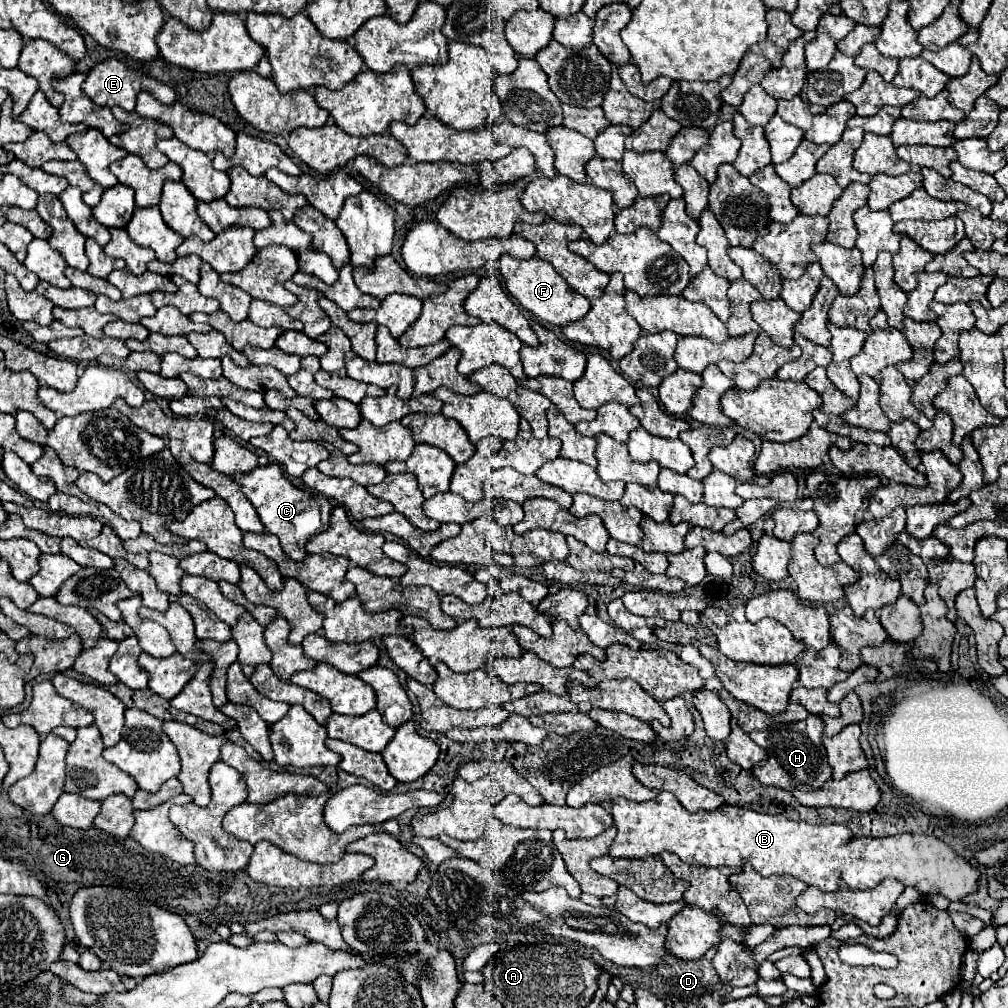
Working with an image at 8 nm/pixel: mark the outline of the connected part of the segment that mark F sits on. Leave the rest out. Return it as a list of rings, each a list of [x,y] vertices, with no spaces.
[[[503,255],[501,257],[501,275],[505,279],[505,287],[511,293],[511,297],[515,297],[521,307],[525,307],[527,311],[531,311],[533,315],[537,315],[539,319],[543,319],[547,323],[567,325],[567,323],[583,319],[589,313],[591,301],[587,297],[579,295],[577,291],[569,289],[567,283],[561,279],[561,275],[557,275],[555,267],[547,261],[541,261],[539,257],[533,257],[529,261],[519,261],[509,255]]]

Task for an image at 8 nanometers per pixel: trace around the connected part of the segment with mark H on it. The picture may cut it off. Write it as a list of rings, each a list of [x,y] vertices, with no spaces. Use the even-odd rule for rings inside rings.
[[[809,715],[805,721],[773,725],[765,731],[753,731],[753,735],[749,737],[767,751],[767,759],[751,769],[753,775],[763,785],[775,785],[785,791],[815,791],[821,785],[825,785],[833,775],[833,769],[829,769],[829,763],[825,759],[825,747],[821,741],[823,739],[821,717]]]

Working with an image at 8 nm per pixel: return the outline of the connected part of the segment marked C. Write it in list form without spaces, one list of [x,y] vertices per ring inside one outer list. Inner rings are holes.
[[[277,463],[267,467],[257,467],[251,473],[235,473],[233,479],[239,483],[243,495],[253,503],[261,523],[265,525],[265,531],[279,537],[283,551],[293,561],[303,561],[307,557],[305,543],[309,541],[311,535],[323,531],[319,495],[313,491],[303,491],[295,487],[289,479],[285,479],[285,473]]]

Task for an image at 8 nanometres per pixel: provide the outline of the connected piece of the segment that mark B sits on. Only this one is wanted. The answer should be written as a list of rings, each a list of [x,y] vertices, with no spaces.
[[[663,791],[651,801],[635,803],[627,799],[615,799],[613,801],[613,823],[617,827],[617,837],[613,845],[609,847],[609,857],[613,859],[641,859],[647,855],[659,855],[663,851],[675,853],[679,859],[685,863],[693,865],[707,865],[707,867],[719,867],[719,865],[731,865],[731,867],[741,867],[741,865],[751,865],[759,875],[791,875],[809,887],[817,887],[819,891],[831,893],[835,889],[859,889],[865,891],[865,887],[873,889],[877,887],[883,879],[891,877],[901,881],[905,887],[915,887],[923,895],[943,895],[949,901],[961,901],[965,895],[977,891],[977,879],[979,871],[971,867],[963,857],[959,857],[949,845],[935,837],[927,835],[893,835],[893,837],[855,837],[847,827],[841,825],[809,825],[803,821],[791,821],[785,819],[783,815],[767,815],[767,813],[757,813],[751,809],[743,807],[731,807],[723,805],[717,811],[699,811],[699,813],[689,813],[673,793]]]

